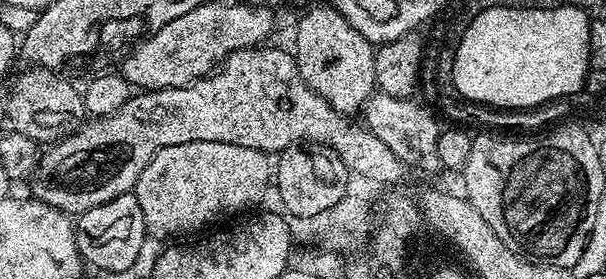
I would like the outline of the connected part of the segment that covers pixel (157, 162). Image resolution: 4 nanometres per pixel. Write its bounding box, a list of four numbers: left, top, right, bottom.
[134,142,273,238]

